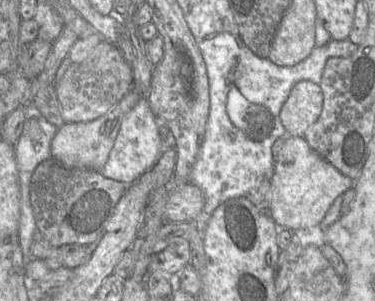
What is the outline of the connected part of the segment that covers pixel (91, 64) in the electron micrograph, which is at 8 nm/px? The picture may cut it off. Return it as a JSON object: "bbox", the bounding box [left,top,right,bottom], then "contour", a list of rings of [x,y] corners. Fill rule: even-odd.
{"bbox":[54,39,133,123],"contour":[[[106,39],[81,63],[72,63],[54,88],[65,123],[88,122],[109,112],[133,87],[133,70],[117,46]]]}

